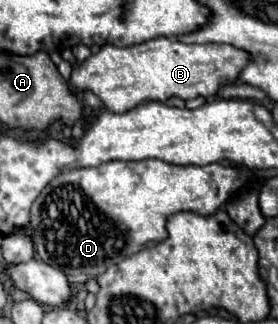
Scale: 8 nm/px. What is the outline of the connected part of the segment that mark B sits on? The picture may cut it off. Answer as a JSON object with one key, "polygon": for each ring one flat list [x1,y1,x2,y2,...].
{"polygon":[[165,36,147,40,147,42,141,42,141,44,125,46,125,48,105,44,105,46,101,46,101,50,97,54,91,54,79,68,75,66,71,49,64,49,60,54,65,61,73,64,73,74,71,74,71,80,69,80,73,90,75,92,91,90,95,96,101,98,101,102,111,112,127,112,133,106,137,106,139,102,149,102,149,100,165,102,171,96,179,96,183,100,197,98,197,96,213,98,213,96,217,96,219,88,239,82,239,74,243,72,243,68,251,60,249,52,235,48,231,44,185,44,177,38,165,38]]}

